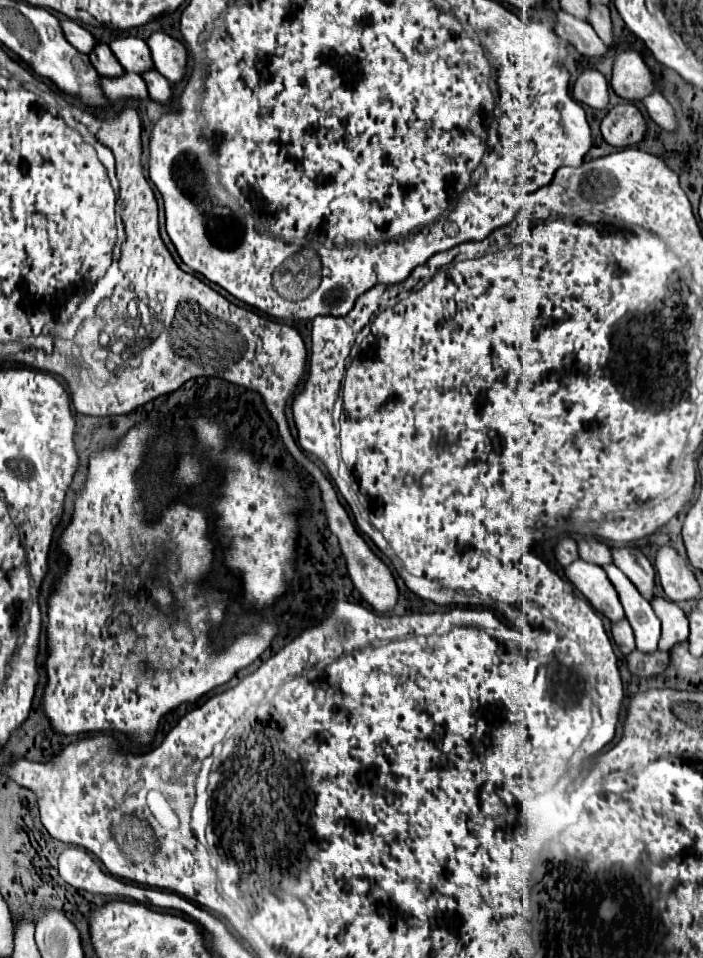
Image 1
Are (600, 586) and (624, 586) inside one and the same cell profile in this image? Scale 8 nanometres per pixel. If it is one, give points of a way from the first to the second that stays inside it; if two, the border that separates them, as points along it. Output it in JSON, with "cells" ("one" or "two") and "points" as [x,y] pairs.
{"cells":"two","points":[[604,568],[608,579],[610,579],[618,592],[625,611],[625,618]]}

